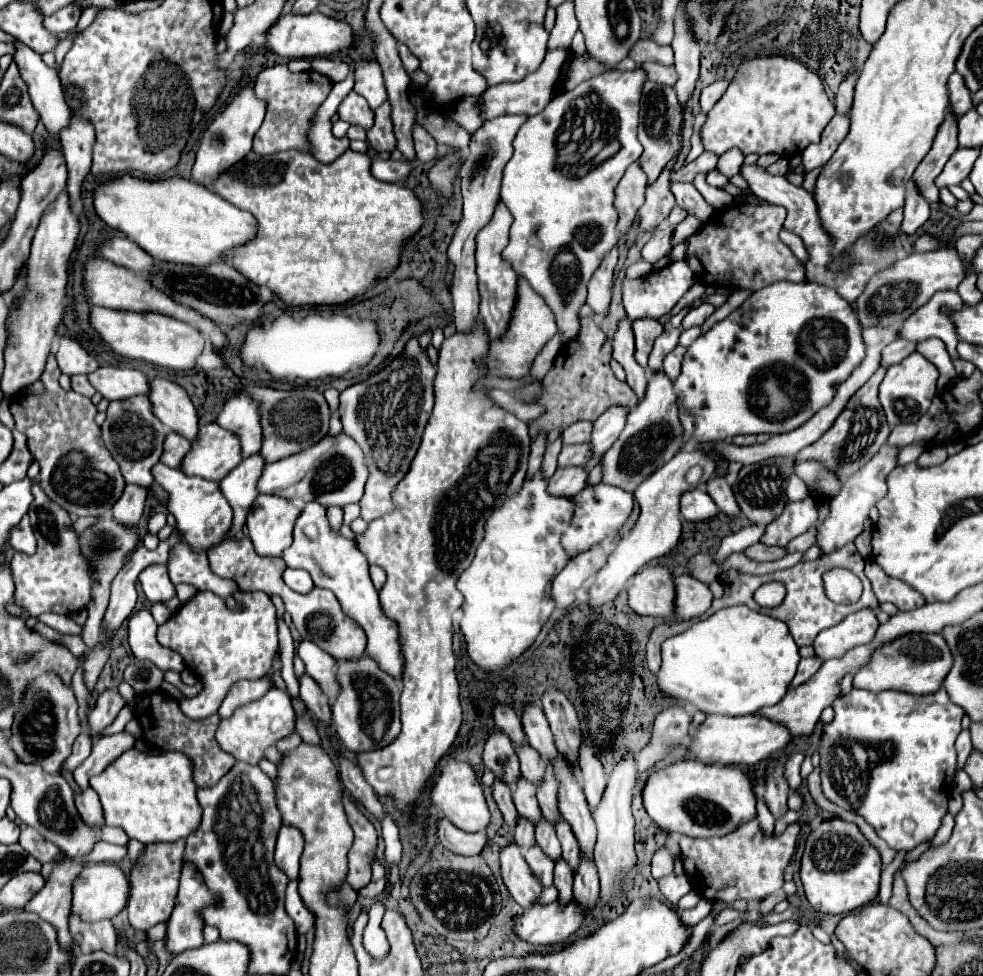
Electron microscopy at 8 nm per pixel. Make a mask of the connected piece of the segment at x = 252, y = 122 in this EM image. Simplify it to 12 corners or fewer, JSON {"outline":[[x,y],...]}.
{"outline":[[253,82],[229,96],[201,138],[195,182],[251,150],[267,102]]}

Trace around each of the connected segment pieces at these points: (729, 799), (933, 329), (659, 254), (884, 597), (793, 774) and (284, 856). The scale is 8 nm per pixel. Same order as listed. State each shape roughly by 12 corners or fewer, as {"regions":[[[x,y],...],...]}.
{"regions":[[[681,760],[647,778],[665,832],[725,836],[755,816],[739,768]],[[955,290],[937,292],[905,320],[913,342],[937,336],[953,361],[959,336],[949,312],[963,308]],[[659,228],[641,250],[649,264],[671,250],[671,228]],[[873,560],[865,562],[879,602],[899,610],[925,604],[919,592],[887,576]],[[791,754],[785,764],[785,778],[791,790],[801,784],[799,768],[803,754]],[[281,826],[275,864],[295,880],[303,834]]]}

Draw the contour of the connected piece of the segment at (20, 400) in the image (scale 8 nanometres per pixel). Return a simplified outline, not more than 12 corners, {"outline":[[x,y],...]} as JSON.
{"outline":[[59,386],[9,404],[39,486],[75,516],[111,516],[125,480],[97,408]]}

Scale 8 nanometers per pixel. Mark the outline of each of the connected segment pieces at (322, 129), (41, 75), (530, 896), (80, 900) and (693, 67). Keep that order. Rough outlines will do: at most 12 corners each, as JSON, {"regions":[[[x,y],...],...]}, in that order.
{"regions":[[[353,76],[333,84],[311,126],[311,154],[331,164],[349,138],[331,134],[331,116],[353,90]],[[13,42],[13,62],[41,122],[59,134],[69,122],[61,80],[39,54]],[[517,844],[501,852],[501,876],[523,910],[543,886]],[[91,864],[71,888],[71,914],[113,918],[129,898],[117,864]],[[683,2],[675,16],[673,88],[683,106],[699,76],[699,46]]]}

